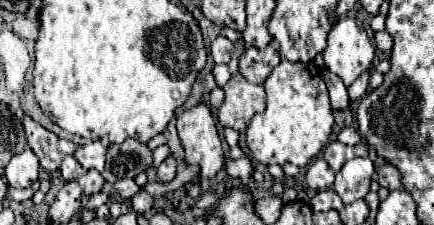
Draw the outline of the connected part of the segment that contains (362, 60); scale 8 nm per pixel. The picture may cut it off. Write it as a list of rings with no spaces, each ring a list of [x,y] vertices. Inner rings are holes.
[[[340,18],[328,34],[324,62],[330,72],[350,86],[360,74],[370,70],[374,60],[374,46],[356,18]]]

